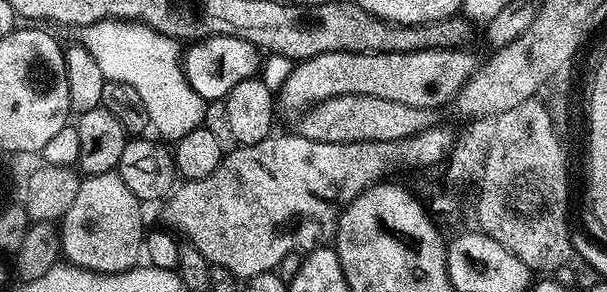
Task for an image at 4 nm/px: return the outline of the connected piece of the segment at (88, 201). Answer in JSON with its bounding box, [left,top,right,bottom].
[60,171,144,273]

